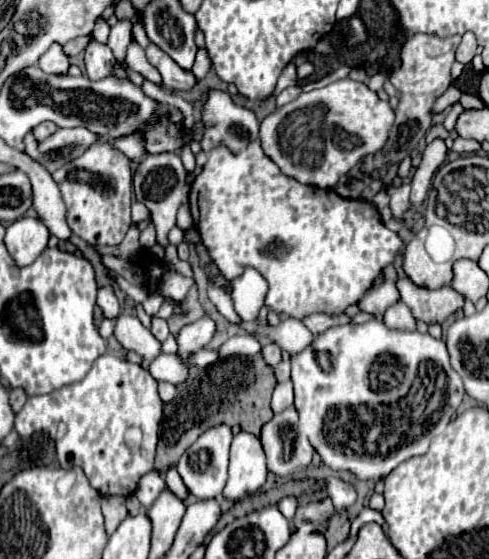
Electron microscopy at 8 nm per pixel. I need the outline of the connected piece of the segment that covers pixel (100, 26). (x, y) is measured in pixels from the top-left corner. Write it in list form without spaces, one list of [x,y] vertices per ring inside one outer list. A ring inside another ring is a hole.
[[[99,16],[95,22],[94,40],[106,44],[108,41],[110,30],[107,29],[102,16]],[[96,28],[96,31],[95,31]]]

